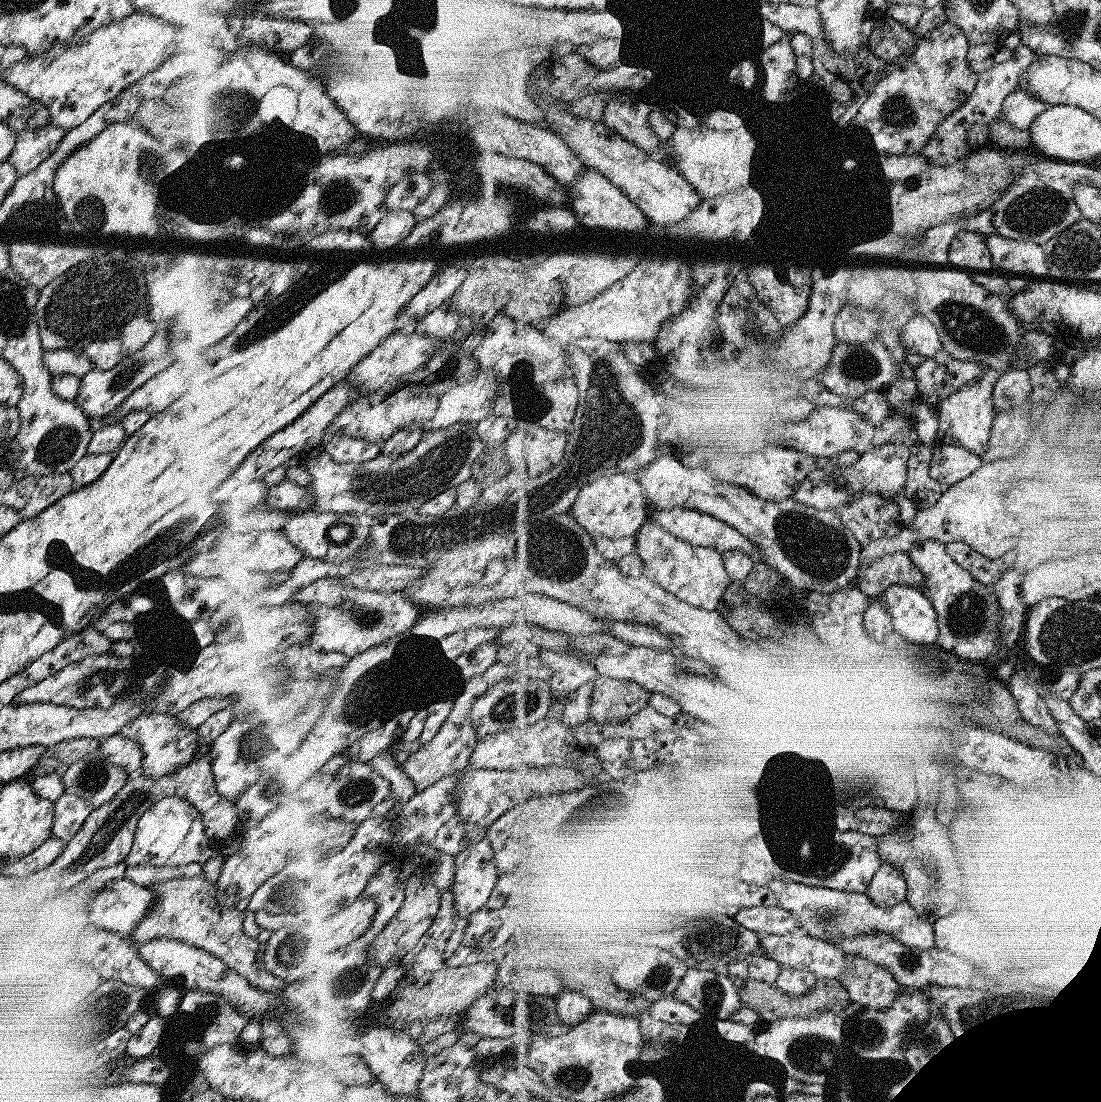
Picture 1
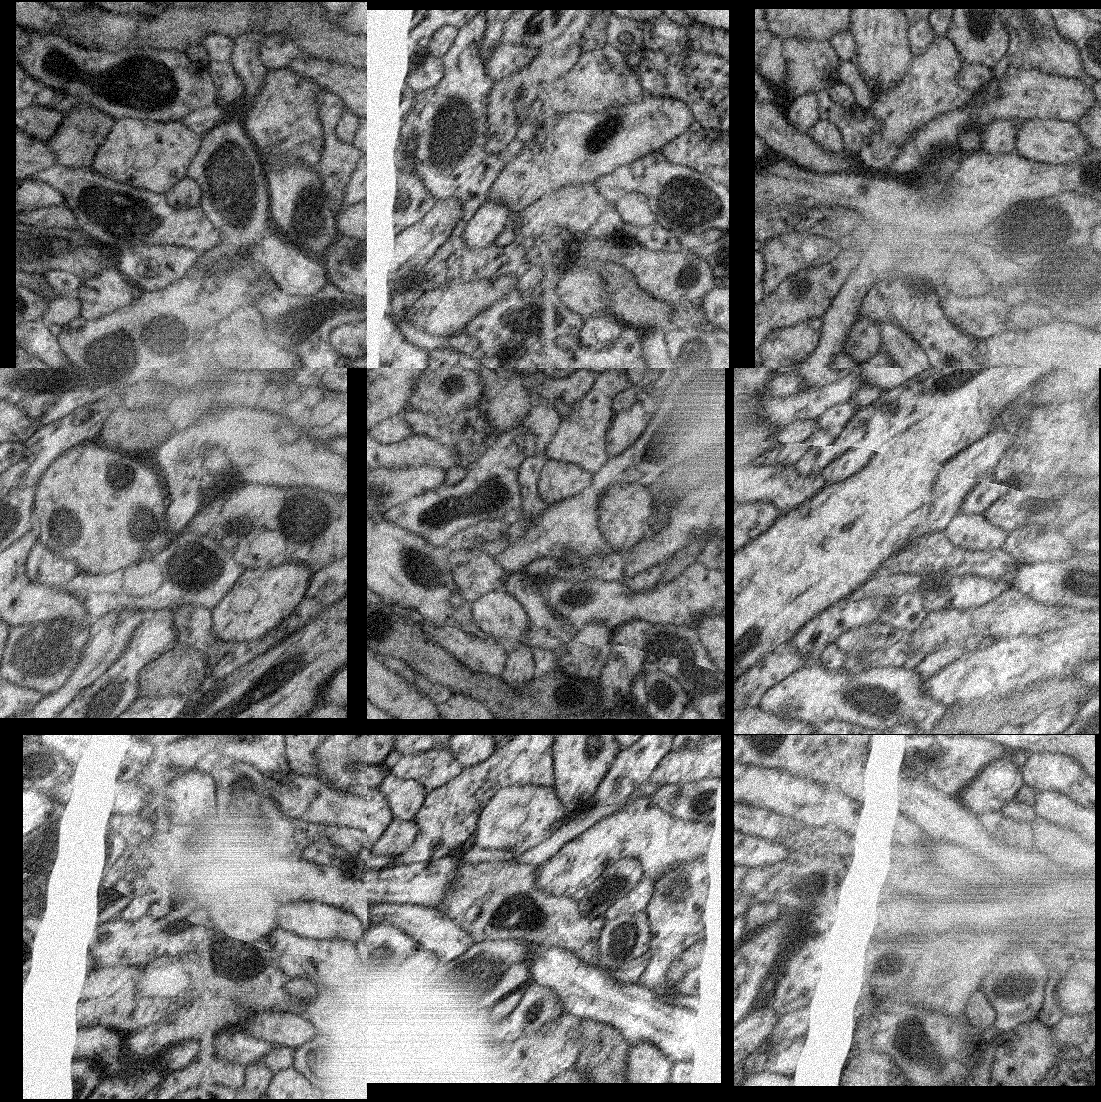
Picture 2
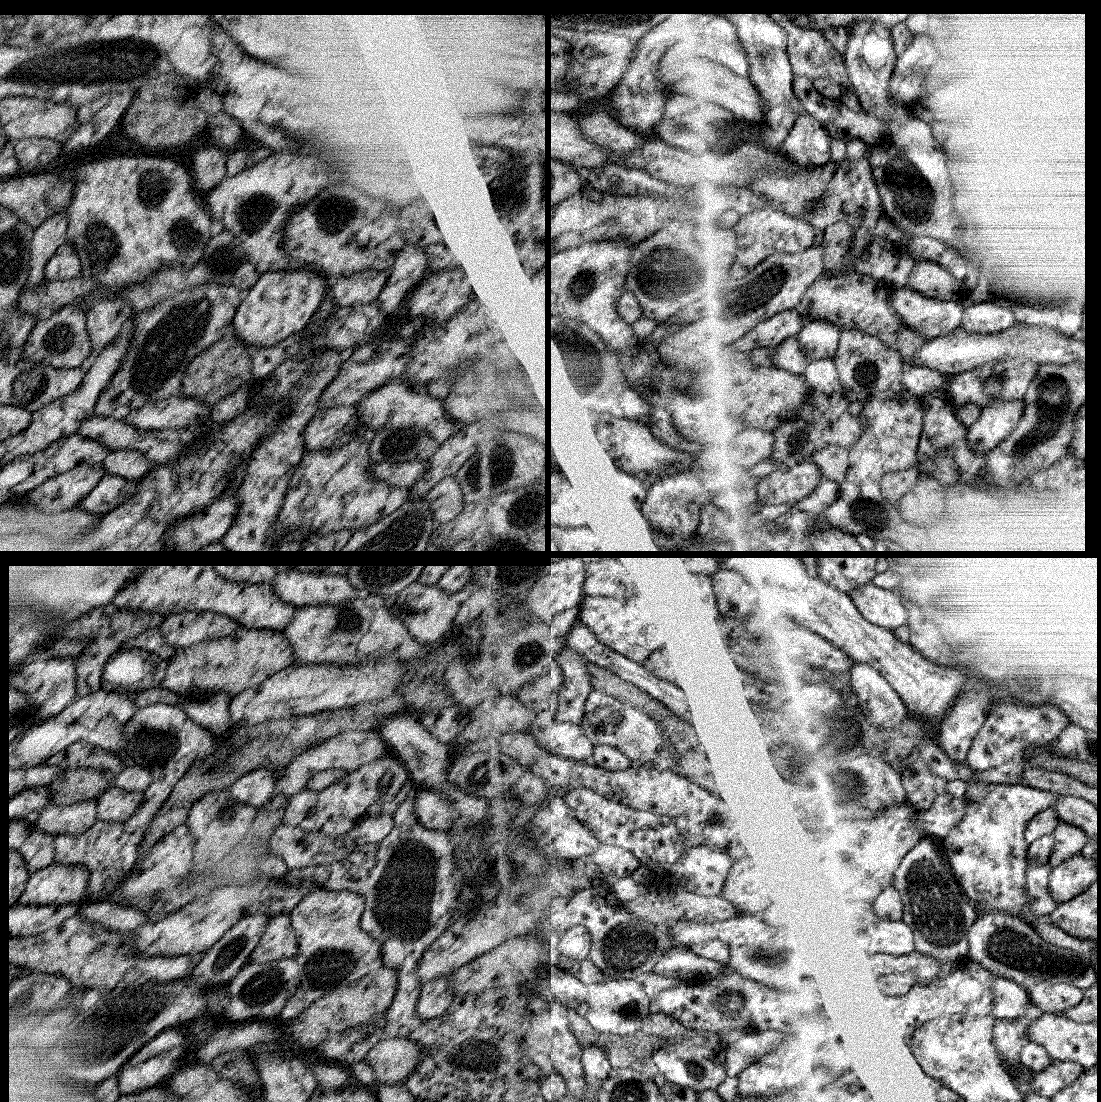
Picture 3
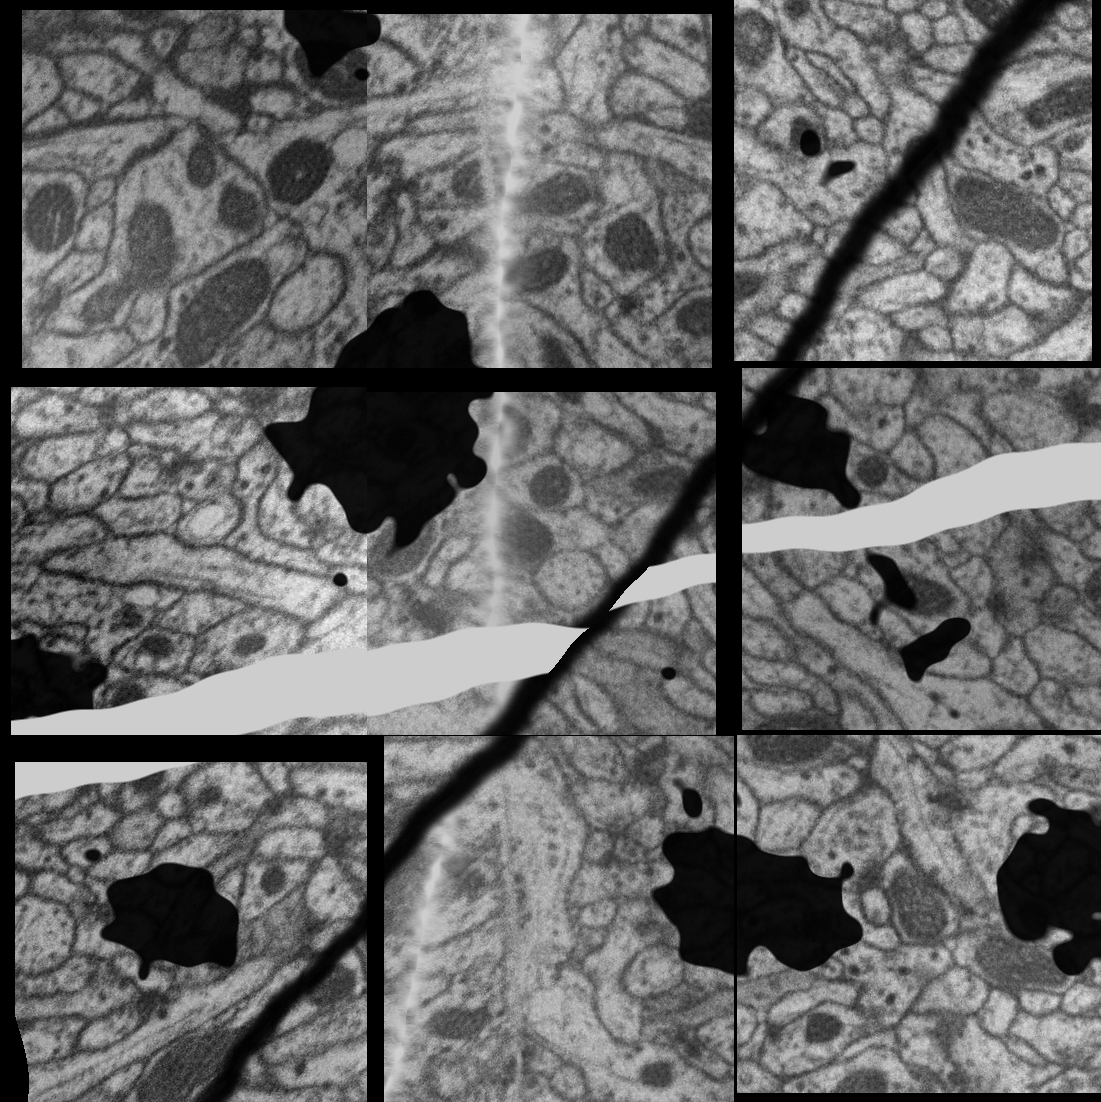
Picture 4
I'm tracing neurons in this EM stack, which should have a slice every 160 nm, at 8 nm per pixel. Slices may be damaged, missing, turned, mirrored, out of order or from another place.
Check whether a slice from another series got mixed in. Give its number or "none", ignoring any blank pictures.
none

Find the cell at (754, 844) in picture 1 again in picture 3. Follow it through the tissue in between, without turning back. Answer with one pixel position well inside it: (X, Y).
(756, 881)

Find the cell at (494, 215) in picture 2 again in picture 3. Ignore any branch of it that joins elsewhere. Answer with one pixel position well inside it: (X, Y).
(435, 996)

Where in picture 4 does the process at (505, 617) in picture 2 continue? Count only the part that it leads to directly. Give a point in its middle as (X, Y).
(848, 598)

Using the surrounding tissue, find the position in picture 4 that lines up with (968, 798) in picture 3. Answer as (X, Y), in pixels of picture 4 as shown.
(943, 798)

